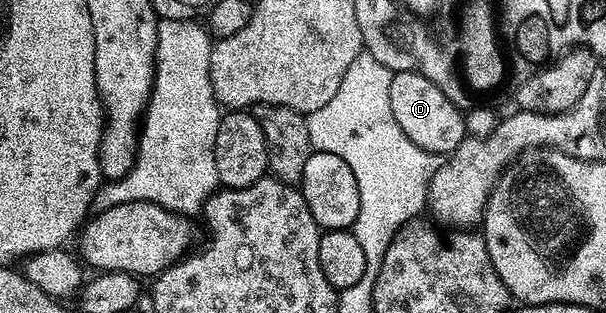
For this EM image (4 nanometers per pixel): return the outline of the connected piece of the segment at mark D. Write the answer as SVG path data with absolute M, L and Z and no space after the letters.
M394 72L389 84L389 108L393 108L393 120L397 120L397 128L405 132L405 136L417 148L436 156L450 156L463 143L465 137L464 111L455 106L433 84L433 80L425 80L425 76L413 72Z

